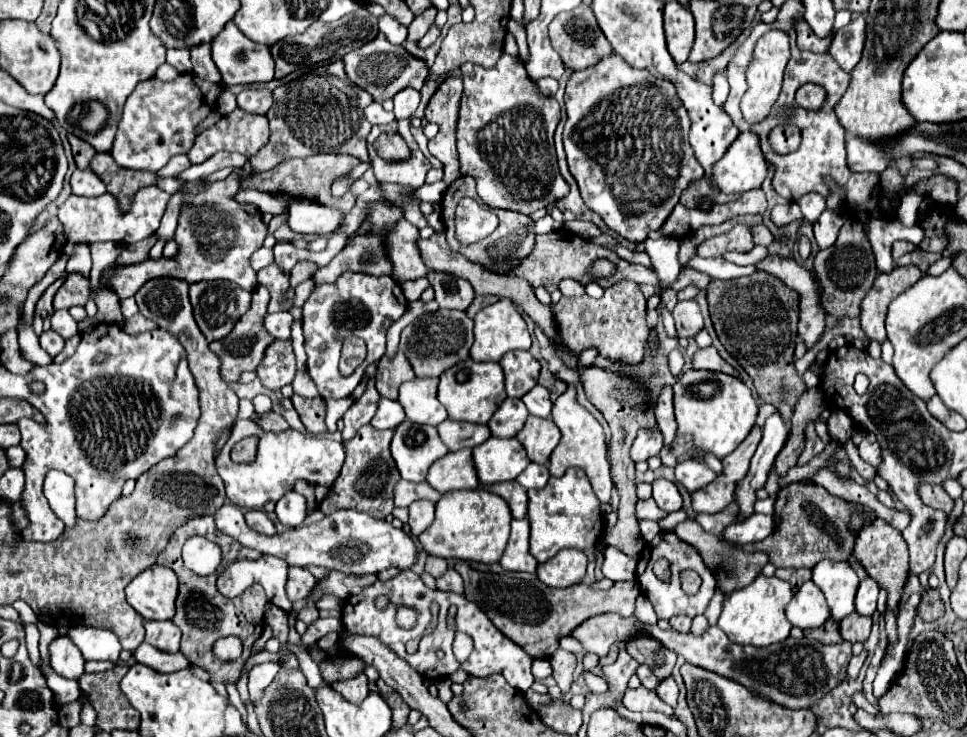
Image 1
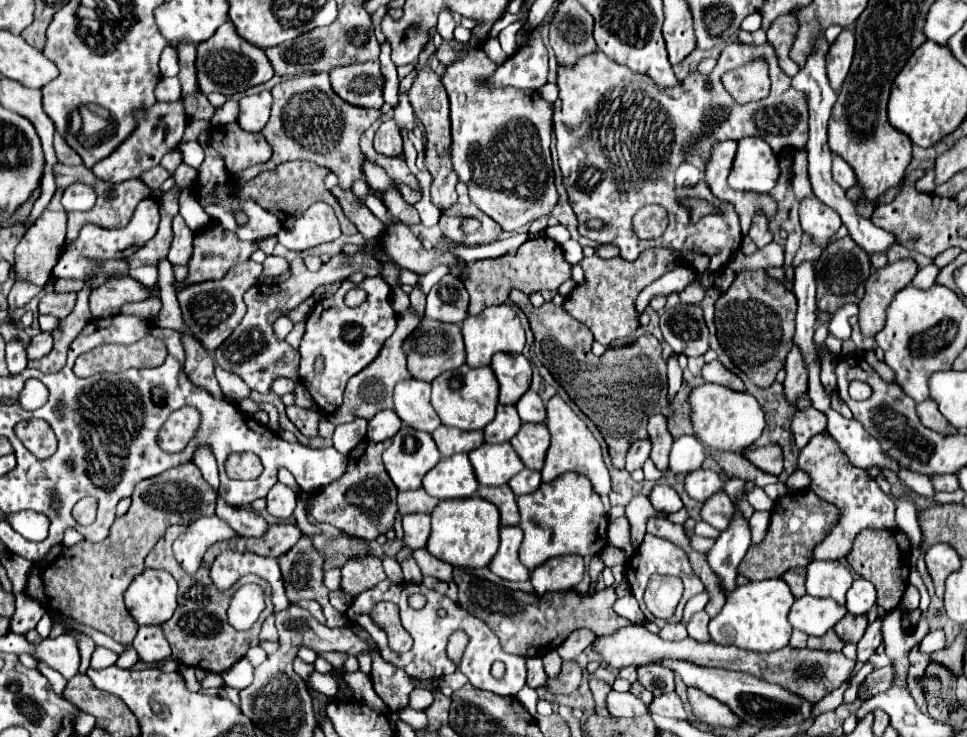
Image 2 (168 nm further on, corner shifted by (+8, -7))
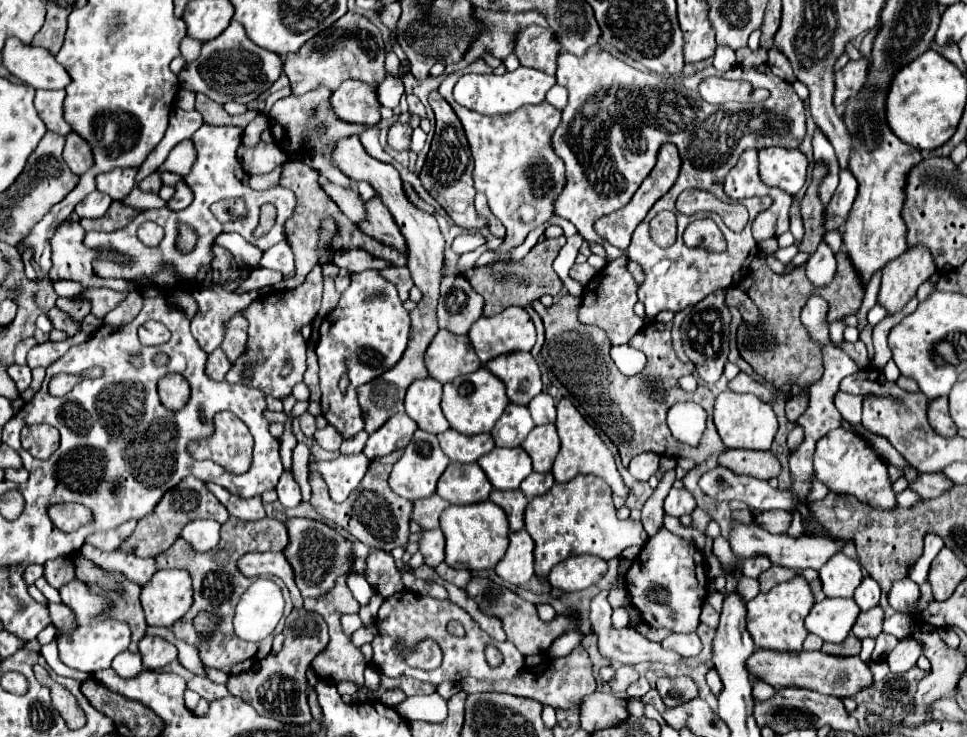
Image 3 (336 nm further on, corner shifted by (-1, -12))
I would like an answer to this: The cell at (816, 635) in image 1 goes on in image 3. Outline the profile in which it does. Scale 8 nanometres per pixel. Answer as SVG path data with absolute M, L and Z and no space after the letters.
M850 634L844 642L840 644L824 644L820 650L826 654L834 654L834 656L856 656L860 654L862 642L858 638L854 638L854 634Z

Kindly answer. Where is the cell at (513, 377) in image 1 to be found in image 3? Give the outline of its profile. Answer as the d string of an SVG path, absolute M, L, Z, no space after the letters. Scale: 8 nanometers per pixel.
M514 352L492 358L484 364L494 376L498 376L504 386L510 402L528 406L528 402L542 392L540 368L530 352Z

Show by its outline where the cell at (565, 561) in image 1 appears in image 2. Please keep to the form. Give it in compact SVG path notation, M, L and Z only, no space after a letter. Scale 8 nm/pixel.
M561 555L545 561L541 567L531 571L531 583L537 595L549 591L573 589L585 573L585 563L577 555Z

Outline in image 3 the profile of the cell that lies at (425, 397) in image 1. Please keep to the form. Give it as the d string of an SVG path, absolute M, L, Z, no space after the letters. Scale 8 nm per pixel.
M422 378L408 386L404 406L406 414L418 424L420 430L430 434L440 434L448 430L448 420L440 410L442 384L434 378Z

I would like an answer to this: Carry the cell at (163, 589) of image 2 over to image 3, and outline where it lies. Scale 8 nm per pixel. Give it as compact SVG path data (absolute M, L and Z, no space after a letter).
M158 570L152 580L142 586L140 602L146 612L146 622L150 626L172 626L180 620L192 606L192 578L186 570Z

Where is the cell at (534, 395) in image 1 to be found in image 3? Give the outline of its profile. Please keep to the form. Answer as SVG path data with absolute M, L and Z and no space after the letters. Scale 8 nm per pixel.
M546 392L538 394L530 404L528 404L530 412L532 412L532 420L536 426L542 424L552 424L556 420L556 406L554 406L554 398Z

